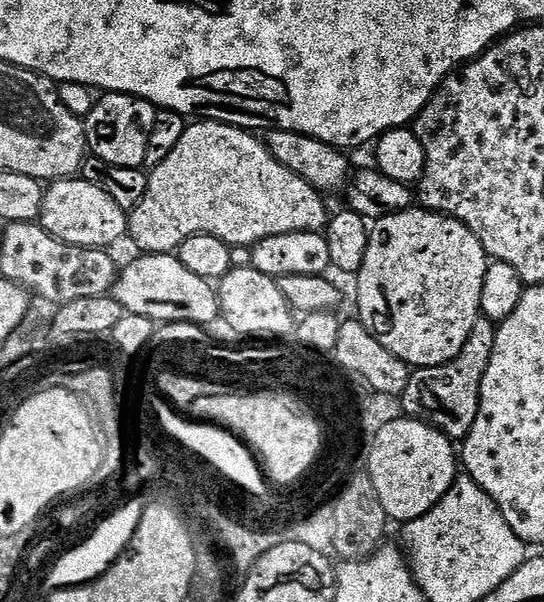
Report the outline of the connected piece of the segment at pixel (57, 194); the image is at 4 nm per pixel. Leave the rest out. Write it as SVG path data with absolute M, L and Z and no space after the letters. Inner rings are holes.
M69 178L53 180L47 185L38 222L51 236L62 242L73 244L79 248L108 250L113 247L111 244L118 243L122 238L125 239L128 230L128 217L129 213L124 212L122 206L118 206L118 202L114 202L114 198L110 198L110 194L106 194L106 190L98 190L98 186L94 186L82 178Z

